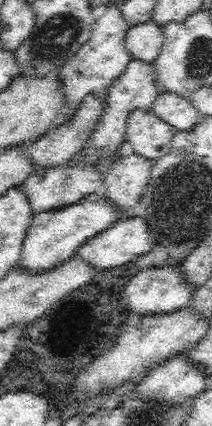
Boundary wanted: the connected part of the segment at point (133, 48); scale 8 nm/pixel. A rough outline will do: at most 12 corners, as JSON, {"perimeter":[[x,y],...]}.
{"perimeter":[[150,19],[129,27],[124,41],[132,57],[159,57],[163,28]]}

